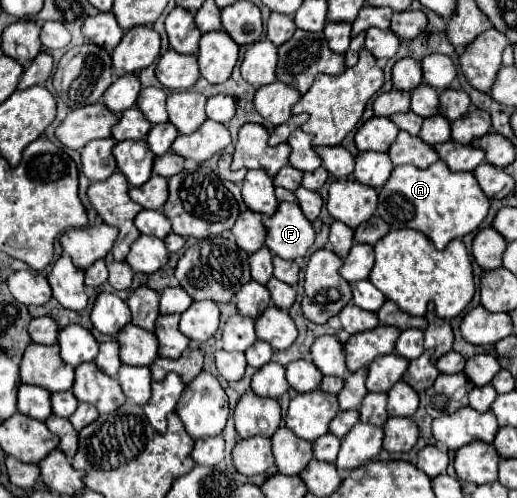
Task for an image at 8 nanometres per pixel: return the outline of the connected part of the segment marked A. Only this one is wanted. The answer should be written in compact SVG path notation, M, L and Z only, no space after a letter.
M437 161L427 169L417 169L415 165L395 167L391 181L379 189L377 215L393 229L407 227L425 233L437 249L445 249L449 241L479 229L487 217L489 205L491 201L481 191L473 173L453 173L443 161Z

